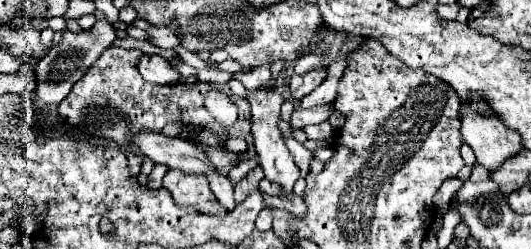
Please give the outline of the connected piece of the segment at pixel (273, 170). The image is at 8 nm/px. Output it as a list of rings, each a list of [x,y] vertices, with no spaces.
[[[232,79],[228,83],[228,87],[232,89],[232,93],[242,93],[242,97],[246,97],[250,101],[250,119],[252,119],[252,137],[254,137],[254,147],[258,151],[258,157],[260,157],[260,167],[264,169],[266,173],[266,179],[278,183],[284,187],[284,195],[290,195],[292,193],[292,185],[296,183],[296,179],[300,177],[300,171],[288,151],[288,147],[284,145],[284,139],[282,139],[282,133],[278,129],[278,121],[280,121],[280,107],[284,103],[284,97],[276,91],[276,89],[268,89],[268,91],[248,91],[248,89],[238,89],[238,81]]]

